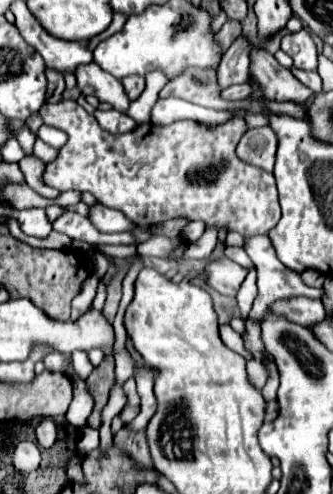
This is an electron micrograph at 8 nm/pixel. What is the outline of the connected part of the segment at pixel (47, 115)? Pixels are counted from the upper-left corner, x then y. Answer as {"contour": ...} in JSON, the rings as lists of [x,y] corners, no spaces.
{"contour":[[[76,101],[46,103],[40,109],[46,125],[64,129],[68,133],[68,143],[60,149],[56,161],[46,165],[44,183],[58,191],[90,191],[106,207],[122,211],[134,225],[156,225],[172,217],[188,217],[192,221],[202,219],[206,227],[218,225],[236,229],[242,235],[268,233],[280,219],[278,191],[274,187],[274,175],[258,167],[242,163],[236,157],[236,145],[242,133],[248,129],[244,119],[230,119],[222,127],[204,129],[194,121],[176,121],[172,125],[138,125],[132,133],[112,135],[100,129],[94,115],[88,115]]]}

